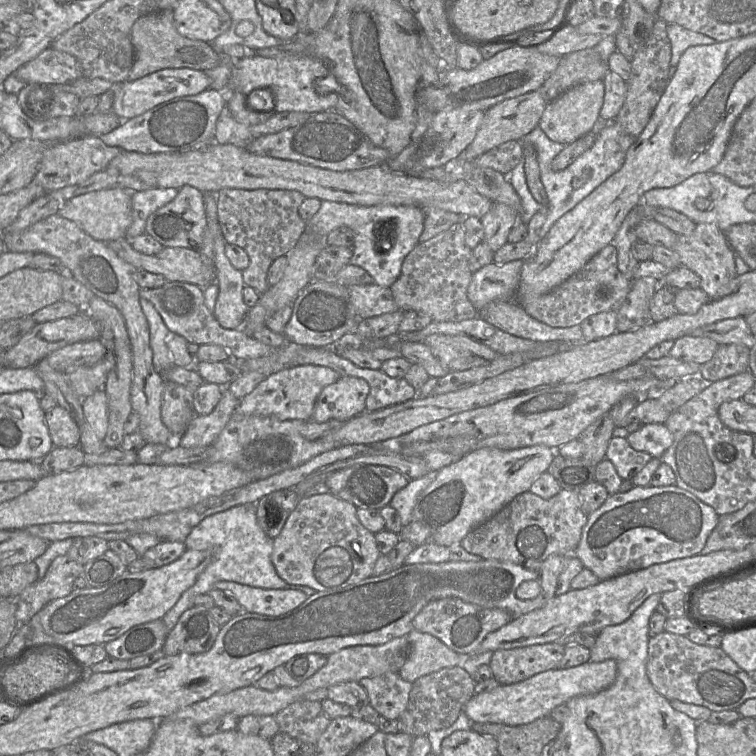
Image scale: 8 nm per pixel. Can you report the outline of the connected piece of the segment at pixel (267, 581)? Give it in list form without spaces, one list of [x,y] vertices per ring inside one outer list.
[[[239,505],[204,518],[187,536],[187,549],[210,553],[211,561],[199,574],[193,586],[187,589],[173,608],[161,619],[170,631],[180,616],[192,607],[193,599],[199,594],[208,594],[218,581],[232,581],[264,589],[296,589],[307,596],[316,591],[303,585],[292,585],[280,578],[271,561],[273,540],[260,527],[254,505]]]

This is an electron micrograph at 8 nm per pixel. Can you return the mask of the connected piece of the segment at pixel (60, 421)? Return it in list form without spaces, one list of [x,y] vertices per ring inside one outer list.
[[[56,406],[52,410],[45,412],[45,423],[55,447],[79,446],[79,427],[66,409]]]

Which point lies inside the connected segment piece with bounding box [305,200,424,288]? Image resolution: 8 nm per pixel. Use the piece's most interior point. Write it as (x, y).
(381, 254)

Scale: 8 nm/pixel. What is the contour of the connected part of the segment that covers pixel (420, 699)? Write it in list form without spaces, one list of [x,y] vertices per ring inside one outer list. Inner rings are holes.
[[[460,666],[442,668],[424,675],[412,683],[407,707],[397,720],[399,729],[412,737],[417,737],[427,736],[434,730],[448,728],[456,722],[465,704],[476,692],[476,682]]]

